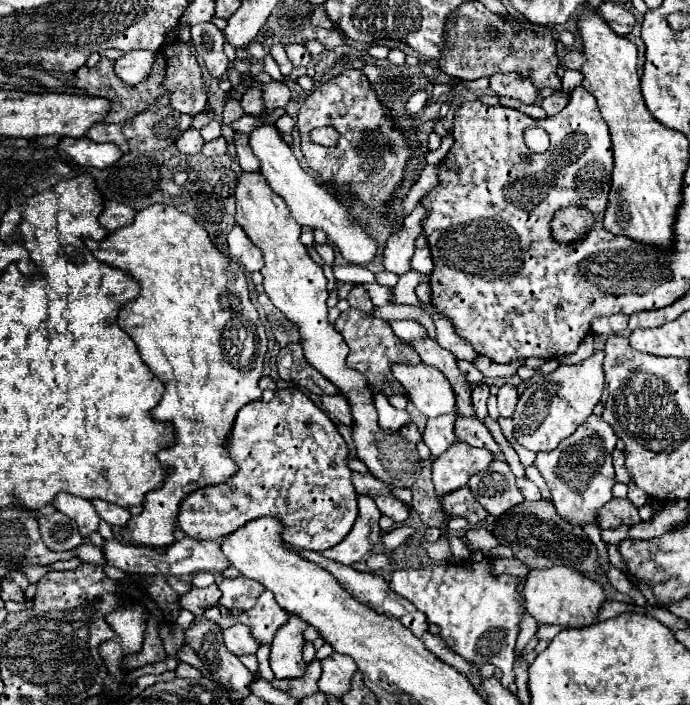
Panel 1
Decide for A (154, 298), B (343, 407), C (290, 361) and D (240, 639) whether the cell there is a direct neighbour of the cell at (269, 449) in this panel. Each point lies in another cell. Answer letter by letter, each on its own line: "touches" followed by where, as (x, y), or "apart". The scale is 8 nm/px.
A: touches (229, 456)
B: touches (329, 414)
C: touches (296, 386)
D: apart

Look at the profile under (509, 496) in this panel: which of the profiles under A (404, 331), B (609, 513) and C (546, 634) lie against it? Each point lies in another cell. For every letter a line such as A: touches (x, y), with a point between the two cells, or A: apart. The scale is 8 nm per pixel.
A: apart
B: apart
C: apart

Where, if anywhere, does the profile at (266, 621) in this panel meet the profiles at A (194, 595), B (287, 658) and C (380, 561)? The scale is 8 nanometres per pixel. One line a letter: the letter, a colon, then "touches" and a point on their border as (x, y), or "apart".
A: touches (208, 607)
B: touches (279, 627)
C: apart

